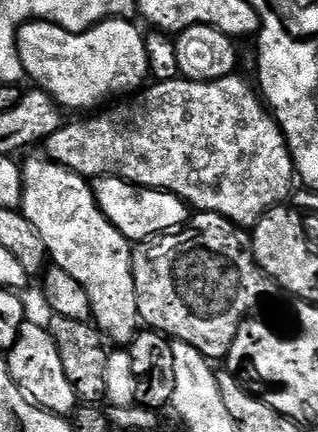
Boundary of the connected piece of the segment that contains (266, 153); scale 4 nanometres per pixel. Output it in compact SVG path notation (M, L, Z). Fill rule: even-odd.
M240 74L216 81L162 80L151 86L127 102L117 103L120 104L117 108L104 110L109 112L89 115L92 116L89 120L76 118L73 124L65 123L46 141L48 159L85 178L117 176L141 188L172 192L196 212L216 212L245 230L255 229L271 208L283 205L284 199L293 195L294 169L288 143L257 89L253 85L251 88Z

